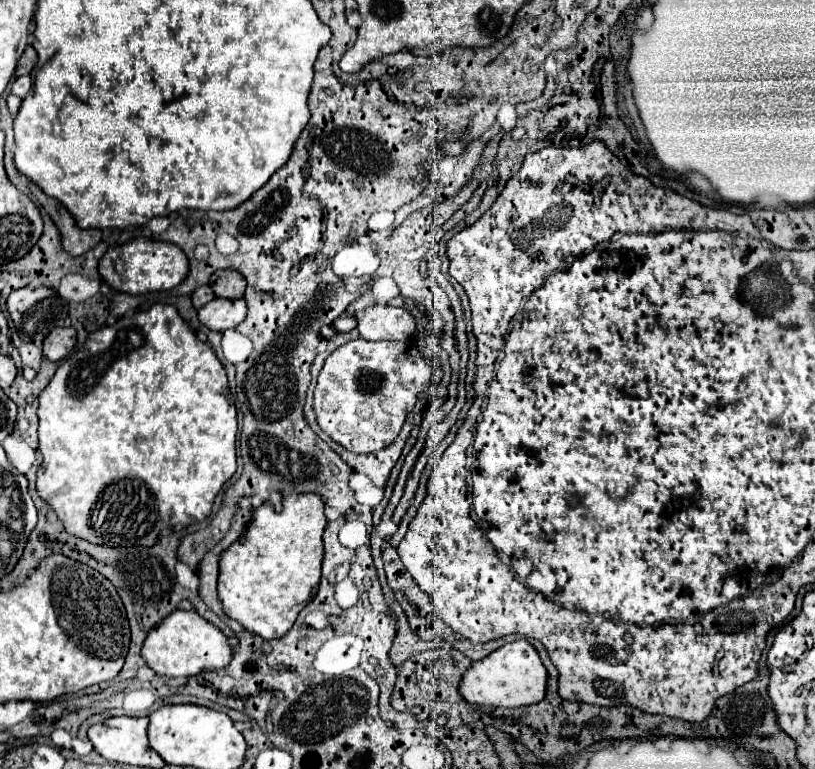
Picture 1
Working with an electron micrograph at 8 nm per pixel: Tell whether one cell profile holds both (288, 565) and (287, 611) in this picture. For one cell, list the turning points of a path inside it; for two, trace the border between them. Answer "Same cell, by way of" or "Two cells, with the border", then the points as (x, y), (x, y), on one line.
Same cell, by way of (293, 588)

